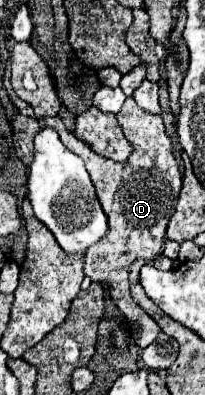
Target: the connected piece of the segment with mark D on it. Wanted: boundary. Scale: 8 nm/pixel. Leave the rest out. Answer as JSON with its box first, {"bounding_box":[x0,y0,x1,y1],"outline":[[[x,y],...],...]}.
{"bounding_box":[43,98,181,348],"outline":[[[127,98],[121,112],[117,114],[117,120],[129,138],[129,142],[135,146],[133,156],[125,162],[113,162],[107,158],[97,156],[91,152],[89,146],[85,146],[81,140],[77,140],[63,124],[59,116],[43,118],[43,124],[49,128],[55,128],[59,132],[61,142],[75,154],[79,154],[87,166],[87,172],[95,184],[97,198],[103,206],[103,212],[109,218],[109,232],[105,240],[99,240],[85,252],[85,276],[89,276],[93,282],[109,282],[111,284],[111,296],[115,298],[117,308],[125,316],[127,324],[131,326],[135,342],[145,348],[157,340],[161,328],[149,316],[131,296],[131,282],[129,282],[129,268],[135,260],[153,262],[163,252],[165,244],[165,232],[167,224],[175,212],[175,202],[181,192],[181,172],[173,156],[171,138],[165,132],[163,118],[159,114],[149,114],[137,106],[133,98]]]}

